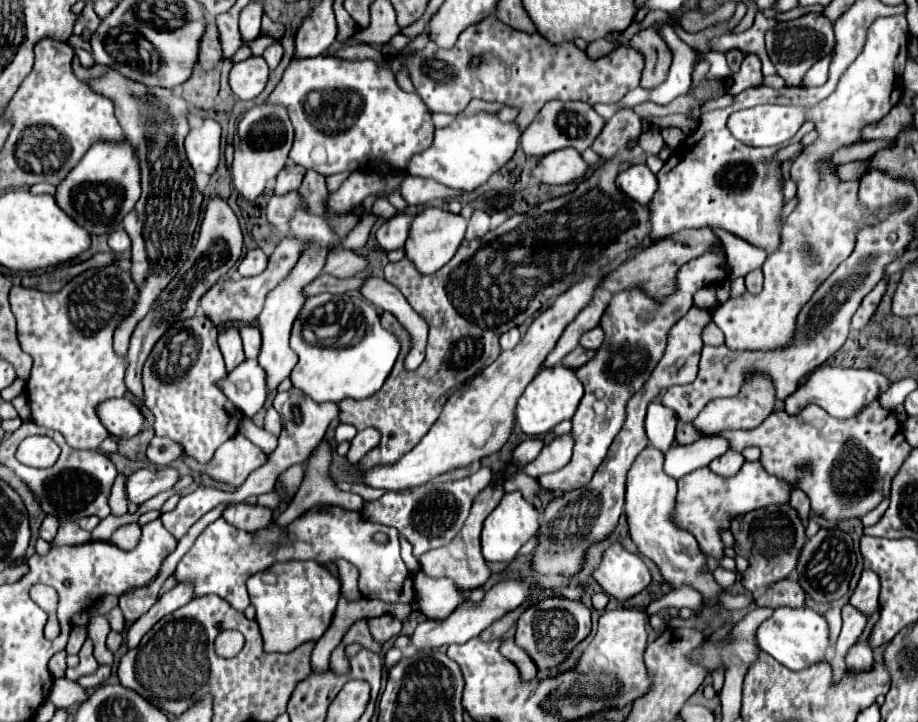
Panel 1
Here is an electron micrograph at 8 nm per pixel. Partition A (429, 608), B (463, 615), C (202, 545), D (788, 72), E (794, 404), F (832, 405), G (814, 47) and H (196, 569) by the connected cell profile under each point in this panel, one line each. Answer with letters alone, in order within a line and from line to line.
A
B
C H
D G
E F

